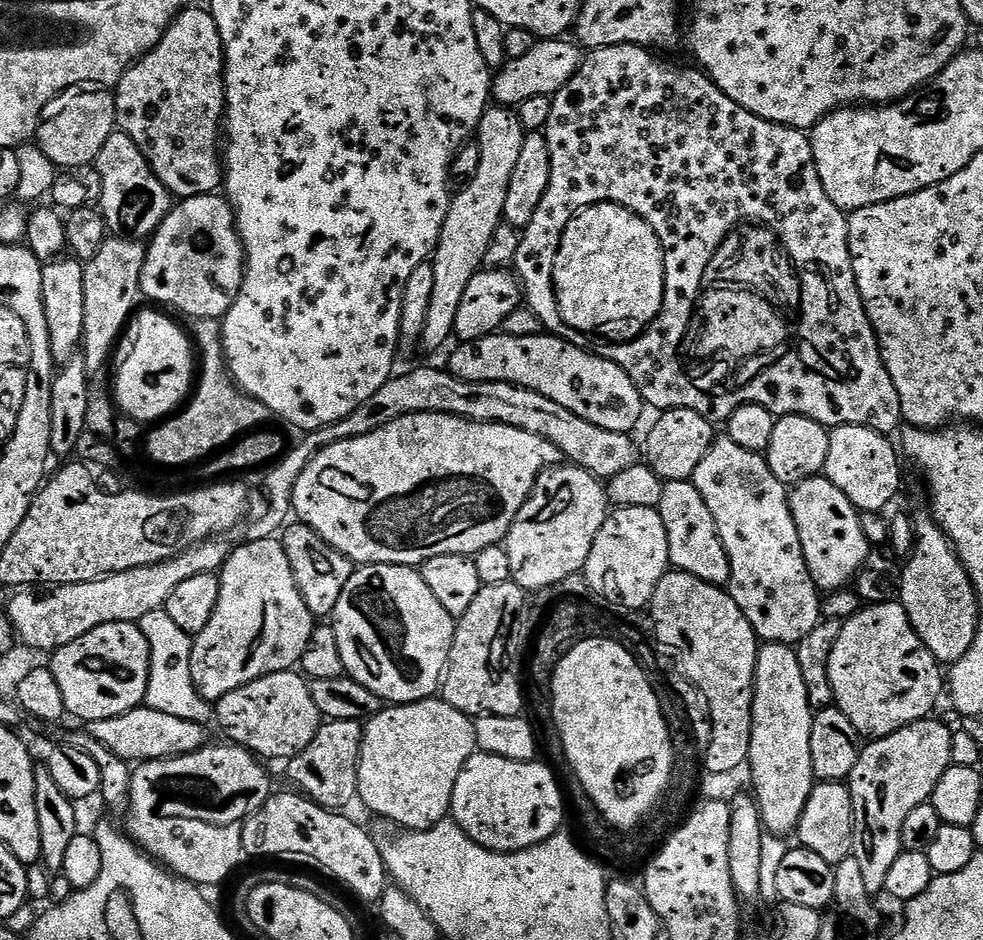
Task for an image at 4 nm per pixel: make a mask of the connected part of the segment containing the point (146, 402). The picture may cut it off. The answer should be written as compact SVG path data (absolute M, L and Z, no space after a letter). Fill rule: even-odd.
M142 312L134 320L136 341L116 372L116 404L125 417L137 422L160 422L173 415L193 391L194 344L170 317Z

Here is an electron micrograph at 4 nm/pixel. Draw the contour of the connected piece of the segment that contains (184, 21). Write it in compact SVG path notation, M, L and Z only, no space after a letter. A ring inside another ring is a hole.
M189 6L183 12L176 15L176 19L166 30L166 34L154 46L154 50L145 52L131 68L124 71L124 77L114 89L116 97L116 126L119 131L126 133L146 158L146 162L154 170L156 177L166 186L166 190L172 193L173 197L183 198L186 196L210 196L221 187L224 178L222 167L222 121L224 119L224 47L222 38L218 34L218 26L214 22L211 11L207 7L195 8Z

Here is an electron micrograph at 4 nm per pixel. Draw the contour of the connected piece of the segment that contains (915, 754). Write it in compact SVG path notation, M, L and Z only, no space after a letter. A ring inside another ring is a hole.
M925 718L907 724L894 734L865 743L860 749L858 766L854 766L847 778L854 806L852 854L870 894L884 892L886 874L902 851L902 825L910 810L929 803L938 786L938 778L953 767L950 754L953 729L936 719Z

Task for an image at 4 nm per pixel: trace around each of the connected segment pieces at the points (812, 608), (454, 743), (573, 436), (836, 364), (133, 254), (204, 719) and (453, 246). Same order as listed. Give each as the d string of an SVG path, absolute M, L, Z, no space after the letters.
M726 434L717 435L713 439L710 450L702 462L698 462L698 470L694 470L691 481L698 494L702 494L702 502L710 506L710 514L714 514L714 522L722 538L722 546L726 546L726 554L730 558L730 578L726 590L734 602L738 602L738 610L746 614L746 622L750 622L761 641L793 646L799 644L822 619L822 596L802 554L802 542L798 538L798 530L788 505L789 489L781 480L774 478L767 459L761 453L742 450L742 446L738 446L738 442Z
M443 698L419 700L413 704L381 707L376 716L367 717L360 743L358 766L358 800L376 816L393 820L393 825L409 832L421 832L440 823L451 813L454 782L462 774L462 766L477 751L476 725L473 717L459 712Z
M416 368L413 372L402 373L401 376L400 373L393 375L392 379L386 382L386 386L382 386L382 390L377 390L370 398L366 398L366 402L362 402L362 406L358 406L354 414L346 414L346 418L330 426L307 433L303 437L305 440L269 474L268 505L261 510L257 520L247 521L243 529L243 532L245 531L243 539L271 540L285 527L286 521L293 515L294 486L304 467L323 448L339 440L362 438L362 434L374 434L374 430L410 414L423 412L450 414L463 420L514 426L514 430L526 430L526 434L538 434L538 438L546 438L550 446L558 446L561 457L567 463L586 470L601 482L610 481L615 475L637 463L638 444L629 433L602 430L602 426L594 426L594 422L578 418L578 414L566 410L566 406L558 406L558 402L546 398L546 394L538 394L538 390L526 390L526 386L510 382L460 380L453 372L440 368Z
M619 44L618 46L606 46L605 48L593 48L581 59L580 69L558 90L552 97L552 109L550 110L550 122L544 127L544 137L548 139L550 146L550 182L546 186L546 194L542 194L542 202L538 202L538 210L534 210L534 218L530 218L528 225L522 229L522 235L518 242L518 254L514 261L514 272L520 282L522 289L522 300L526 307L537 316L545 333L558 337L562 342L570 342L570 346L591 349L594 344L593 337L574 330L563 318L560 317L558 302L556 301L556 291L554 290L554 258L558 254L558 246L566 226L584 208L592 204L621 204L623 208L630 209L634 214L638 214L651 226L654 234L664 247L664 297L662 298L662 310L654 322L650 322L647 328L636 337L635 340L627 342L600 342L594 348L595 355L606 358L610 362L617 364L634 382L638 394L644 400L645 405L658 407L662 412L668 412L672 408L682 410L694 410L704 412L704 400L706 394L701 388L696 388L694 382L688 376L685 365L682 363L682 349L686 344L686 335L694 319L694 313L698 307L698 301L702 295L702 285L705 283L704 275L710 260L714 258L715 252L722 246L723 240L730 234L733 227L739 224L748 216L760 216L762 220L767 220L772 227L779 229L784 240L791 247L791 252L801 266L804 273L804 313L805 328L798 332L798 336L804 339L804 344L808 348L795 348L789 351L787 356L780 359L777 364L772 364L765 372L759 372L750 383L743 388L737 388L731 393L733 405L737 404L757 404L766 410L770 410L773 416L805 416L814 422L824 425L831 430L843 424L865 424L867 428L872 428L876 432L892 434L896 427L899 429L902 424L900 414L900 403L898 402L898 390L894 390L894 382L882 362L880 353L880 343L876 337L874 326L864 309L862 294L858 290L858 282L854 278L854 266L850 258L850 246L848 245L848 216L843 208L834 206L822 190L822 178L818 178L818 166L814 162L814 150L812 141L807 131L798 128L787 128L785 124L775 124L769 120L758 118L758 114L750 114L734 98L730 98L711 78L703 71L692 68L671 68L668 64L659 64L655 60L653 53L647 48L639 48L636 44Z
M108 238L98 252L84 264L82 357L89 373L96 374L96 371L107 362L108 355L111 354L112 347L120 336L120 331L130 324L137 311L136 299L141 299L142 296L140 279L145 251L145 245L139 240Z
M163 610L146 614L146 618L142 618L138 623L150 646L150 678L148 679L148 689L144 695L144 704L154 710L162 710L162 714L174 714L175 717L186 718L189 722L198 722L205 726L211 725L214 720L213 705L202 699L192 681L190 658L192 657L193 637L186 630L182 630L182 626L177 626L170 619L170 614Z
M490 106L482 114L474 137L478 146L478 170L474 178L461 187L464 189L451 197L440 240L430 257L434 270L434 294L430 294L430 308L426 310L426 324L420 335L421 349L436 352L448 339L453 339L462 294L466 294L470 278L485 267L490 238L494 238L494 230L498 230L504 219L506 190L510 190L510 178L514 174L514 165L518 162L525 135L519 115L511 107Z

